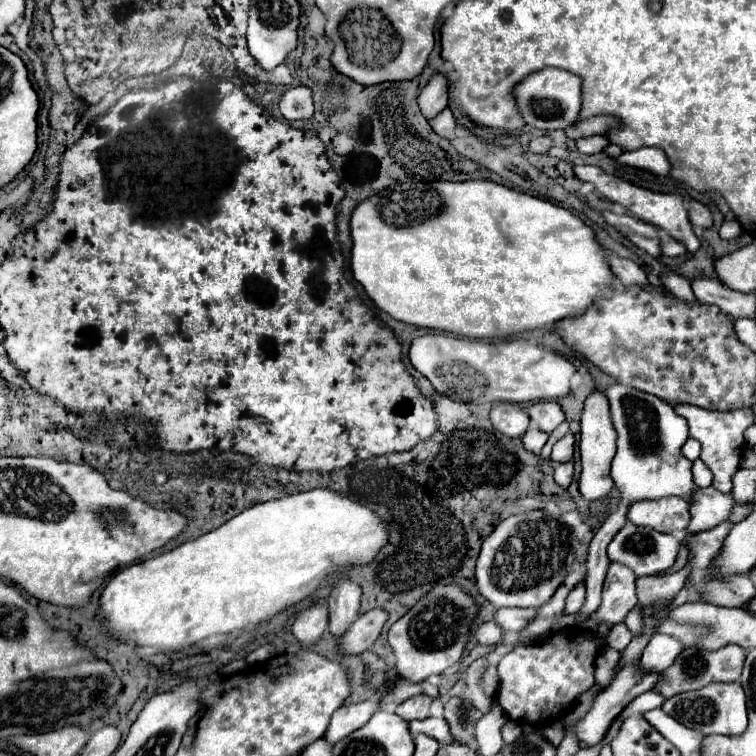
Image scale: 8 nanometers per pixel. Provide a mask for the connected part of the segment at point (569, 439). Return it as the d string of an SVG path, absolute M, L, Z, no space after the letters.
M566 434L558 444L554 444L550 458L554 462L568 462L572 460L572 454L574 454L574 436Z

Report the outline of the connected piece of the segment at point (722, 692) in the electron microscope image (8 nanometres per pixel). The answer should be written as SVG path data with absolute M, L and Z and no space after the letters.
M738 682L730 684L708 684L694 692L682 692L672 698L668 698L662 704L662 710L668 712L674 720L684 724L686 728L698 730L704 736L710 734L724 734L724 736L738 736L746 730L748 718L746 718L746 696Z

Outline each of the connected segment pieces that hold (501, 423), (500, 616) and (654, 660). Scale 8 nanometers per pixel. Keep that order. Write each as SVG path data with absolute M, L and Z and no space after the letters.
M502 402L502 404L496 404L492 410L490 410L490 422L492 426L502 432L504 436L510 436L510 438L518 438L522 436L528 426L530 426L530 416L526 414L524 408L520 408L518 404L512 404L512 402Z
M498 608L494 620L506 632L520 632L534 616L536 608Z
M654 634L642 652L642 670L664 672L684 648L686 646L672 636Z

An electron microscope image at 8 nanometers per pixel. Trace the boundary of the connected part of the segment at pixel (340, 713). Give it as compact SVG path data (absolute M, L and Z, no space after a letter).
M376 692L372 698L358 702L358 704L348 704L348 706L340 706L330 720L328 732L324 734L324 738L330 744L336 744L338 740L346 738L348 734L352 734L354 730L362 728L366 724L366 720L370 720L370 716L380 708L380 694Z

